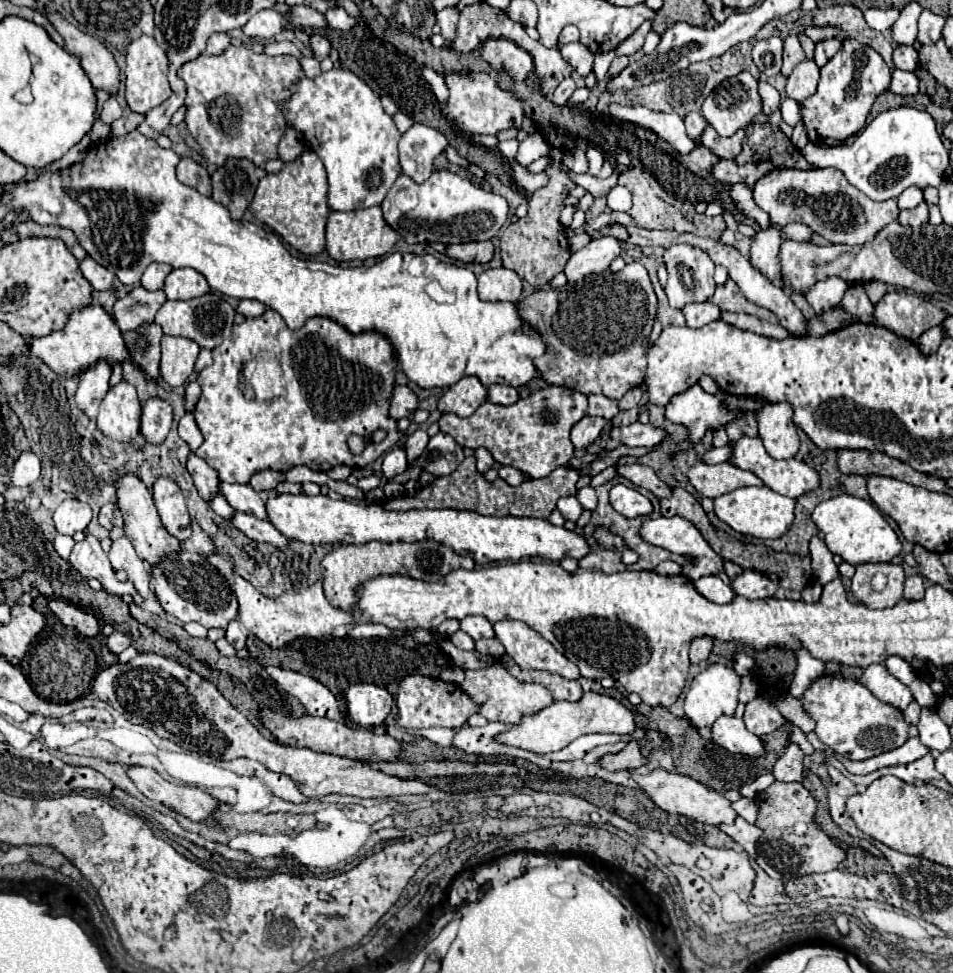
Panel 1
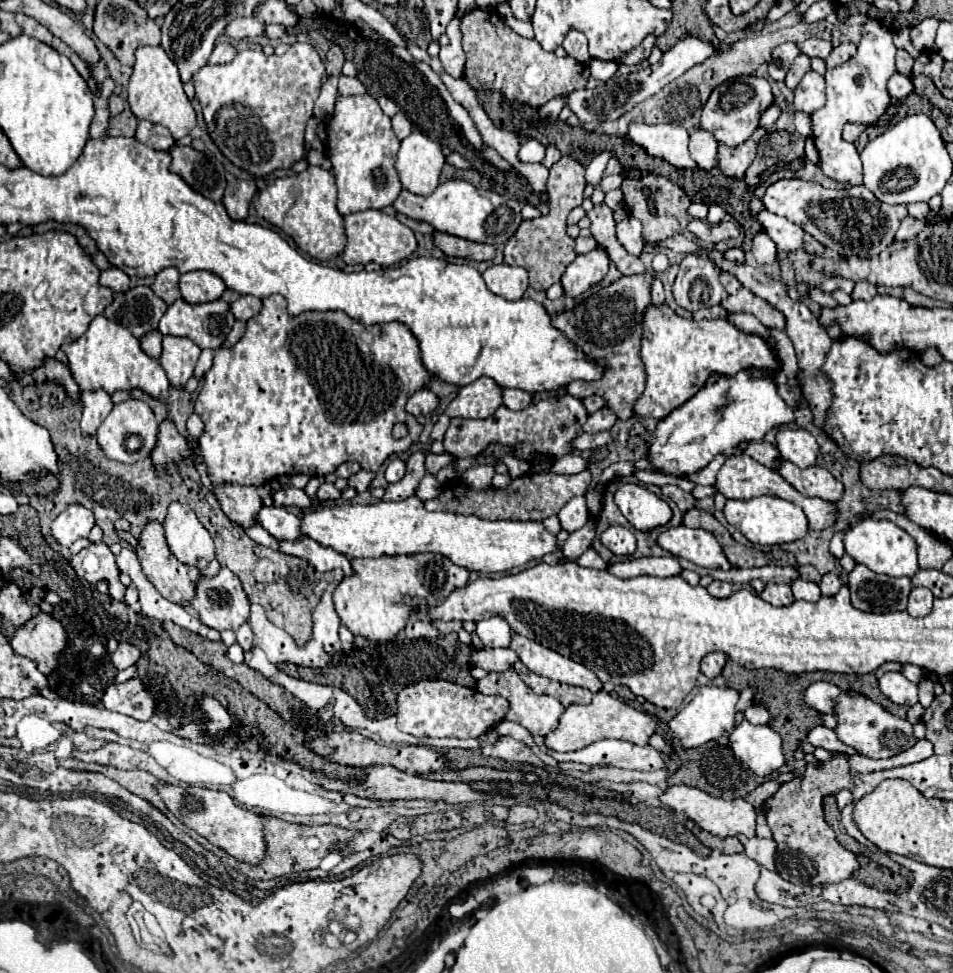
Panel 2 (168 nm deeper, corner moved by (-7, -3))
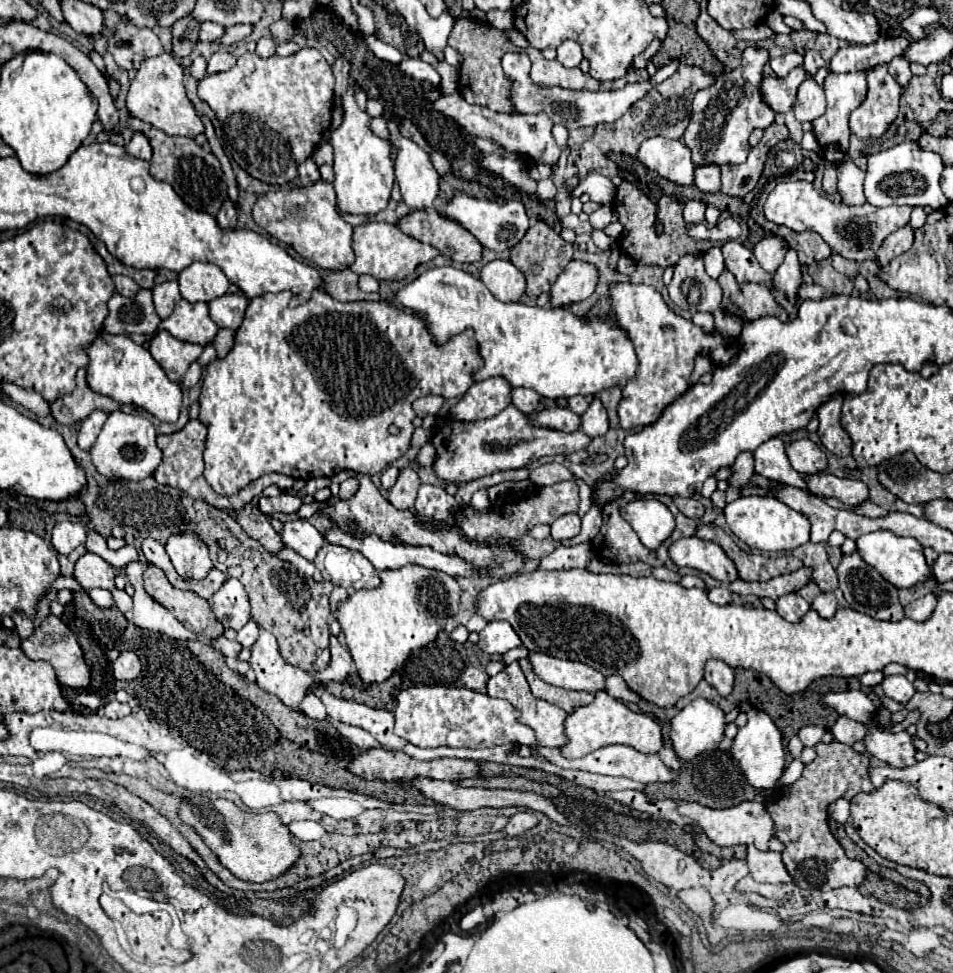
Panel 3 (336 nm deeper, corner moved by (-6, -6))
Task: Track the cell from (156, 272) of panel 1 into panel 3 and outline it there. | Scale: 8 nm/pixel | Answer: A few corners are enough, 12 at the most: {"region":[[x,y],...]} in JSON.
{"region":[[165,281],[153,287],[155,311],[161,319],[173,313],[181,299],[179,283]]}

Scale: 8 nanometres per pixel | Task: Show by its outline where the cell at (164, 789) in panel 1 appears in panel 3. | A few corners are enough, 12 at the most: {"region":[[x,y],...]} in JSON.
{"region":[[191,795],[179,817],[243,881],[301,857],[277,813]]}

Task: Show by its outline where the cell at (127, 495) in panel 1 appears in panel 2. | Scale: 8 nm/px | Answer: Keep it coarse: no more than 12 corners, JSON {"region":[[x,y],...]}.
{"region":[[146,520],[134,548],[148,580],[170,602],[190,602],[200,576]]}

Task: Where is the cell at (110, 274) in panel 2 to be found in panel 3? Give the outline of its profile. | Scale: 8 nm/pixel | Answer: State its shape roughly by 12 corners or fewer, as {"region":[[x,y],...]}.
{"region":[[115,275],[117,293],[135,297],[141,289],[131,277]]}

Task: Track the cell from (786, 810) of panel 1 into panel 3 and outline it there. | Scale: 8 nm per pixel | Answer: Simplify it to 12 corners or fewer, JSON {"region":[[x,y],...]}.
{"region":[[817,743],[765,807],[801,889],[859,887],[827,807],[873,791],[869,755]]}

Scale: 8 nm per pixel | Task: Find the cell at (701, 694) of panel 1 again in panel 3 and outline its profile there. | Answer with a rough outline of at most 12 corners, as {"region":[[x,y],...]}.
{"region":[[695,699],[671,719],[681,761],[717,749],[725,713]]}

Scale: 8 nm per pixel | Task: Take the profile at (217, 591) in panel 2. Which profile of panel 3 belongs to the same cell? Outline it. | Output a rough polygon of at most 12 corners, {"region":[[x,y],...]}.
{"region":[[227,579],[211,609],[223,627],[239,631],[251,619],[243,585]]}

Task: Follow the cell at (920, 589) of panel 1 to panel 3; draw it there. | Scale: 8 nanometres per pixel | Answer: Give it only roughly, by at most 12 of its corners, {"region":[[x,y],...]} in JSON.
{"region":[[933,593],[905,607],[905,617],[927,621],[937,597]]}

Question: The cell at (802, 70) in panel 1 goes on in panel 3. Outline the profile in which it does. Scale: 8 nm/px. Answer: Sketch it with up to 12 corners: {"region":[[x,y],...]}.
{"region":[[815,79],[801,83],[793,105],[797,121],[825,113],[825,93]]}

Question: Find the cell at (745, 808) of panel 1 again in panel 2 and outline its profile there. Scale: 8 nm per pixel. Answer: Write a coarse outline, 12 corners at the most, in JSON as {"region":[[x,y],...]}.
{"region":[[756,810],[756,834],[770,838],[772,832],[766,824],[764,812]]}

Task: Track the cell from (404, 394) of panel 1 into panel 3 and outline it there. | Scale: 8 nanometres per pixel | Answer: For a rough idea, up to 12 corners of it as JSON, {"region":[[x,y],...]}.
{"region":[[419,397],[413,409],[419,417],[437,415],[443,397]]}

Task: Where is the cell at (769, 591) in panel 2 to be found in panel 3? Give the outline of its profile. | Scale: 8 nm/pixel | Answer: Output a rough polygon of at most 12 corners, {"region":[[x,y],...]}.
{"region":[[797,593],[777,599],[777,613],[799,623],[811,605]]}

